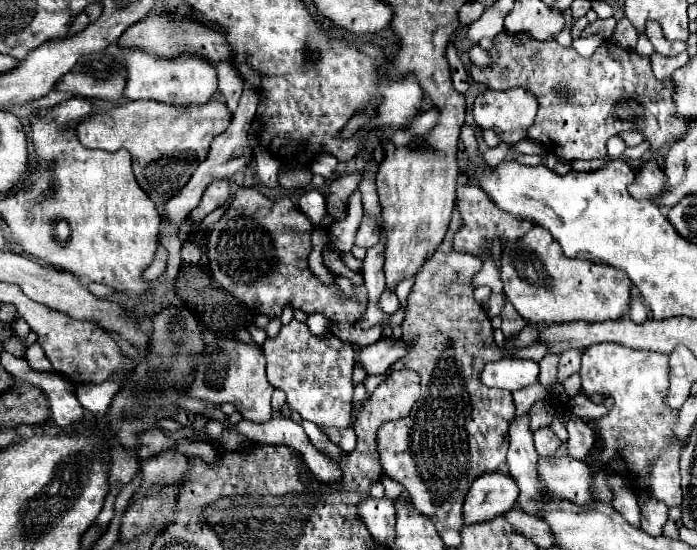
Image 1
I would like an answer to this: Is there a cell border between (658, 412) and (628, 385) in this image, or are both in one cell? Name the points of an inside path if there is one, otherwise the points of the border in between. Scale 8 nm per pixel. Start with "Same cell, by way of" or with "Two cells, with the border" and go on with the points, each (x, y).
Same cell, by way of (650, 390)

